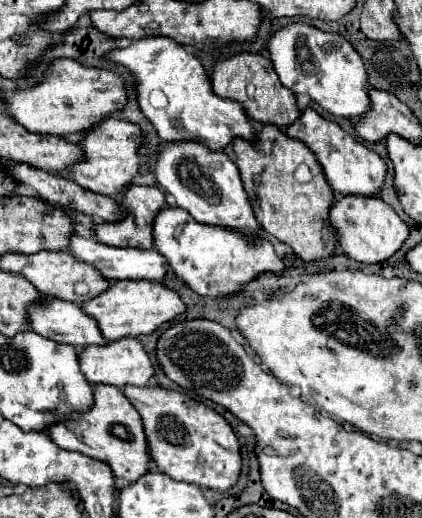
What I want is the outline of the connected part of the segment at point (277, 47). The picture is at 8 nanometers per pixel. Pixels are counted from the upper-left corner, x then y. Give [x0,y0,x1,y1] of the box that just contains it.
[267,21,369,119]

